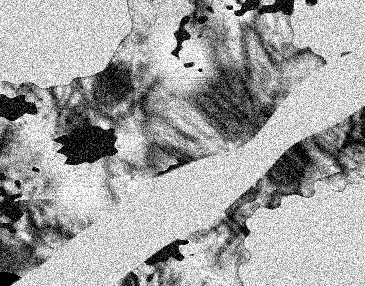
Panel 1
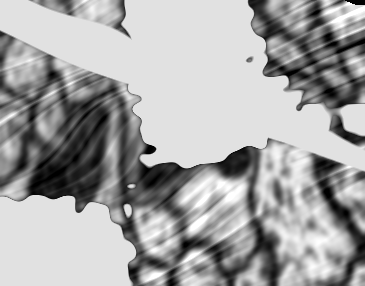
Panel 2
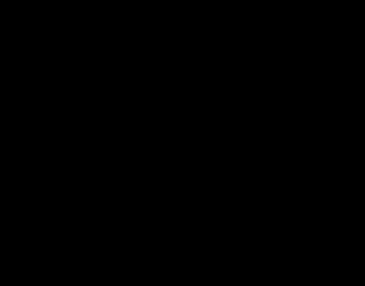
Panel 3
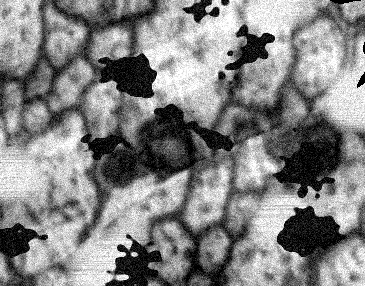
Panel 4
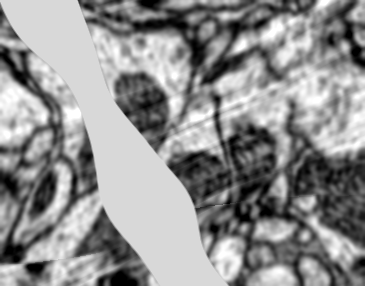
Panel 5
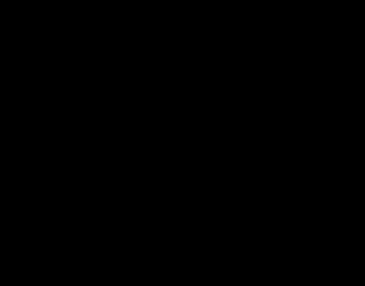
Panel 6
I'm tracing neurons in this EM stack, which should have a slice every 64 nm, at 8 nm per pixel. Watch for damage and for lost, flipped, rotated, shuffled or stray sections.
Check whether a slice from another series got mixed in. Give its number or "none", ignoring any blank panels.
5

